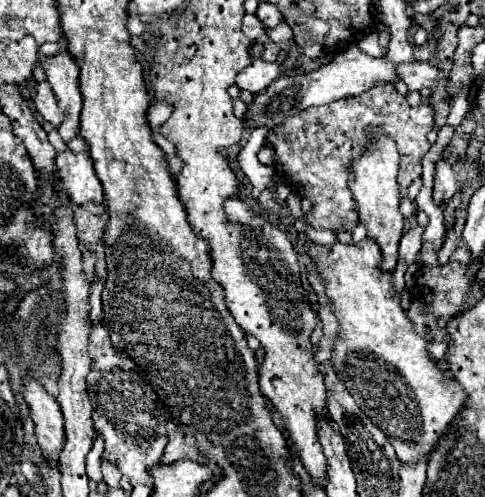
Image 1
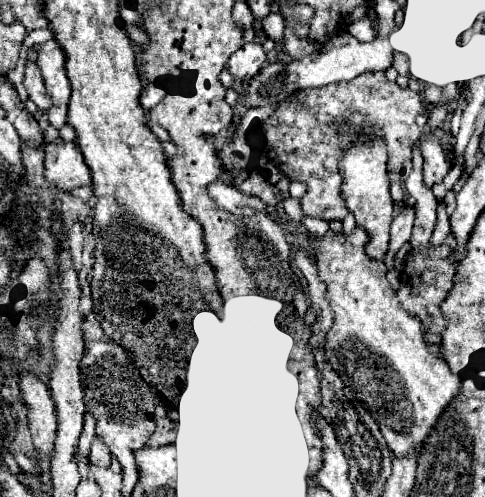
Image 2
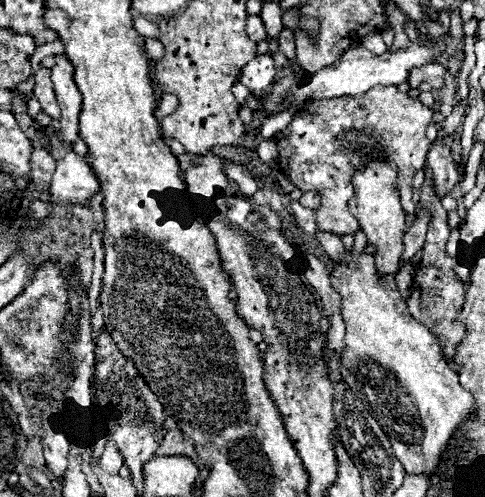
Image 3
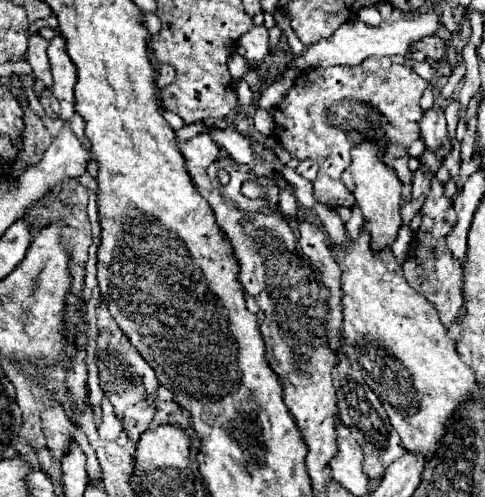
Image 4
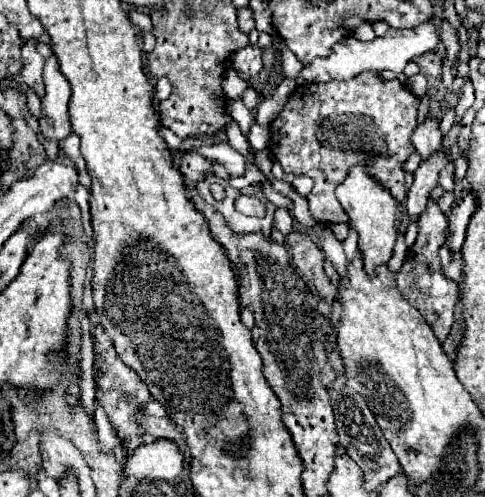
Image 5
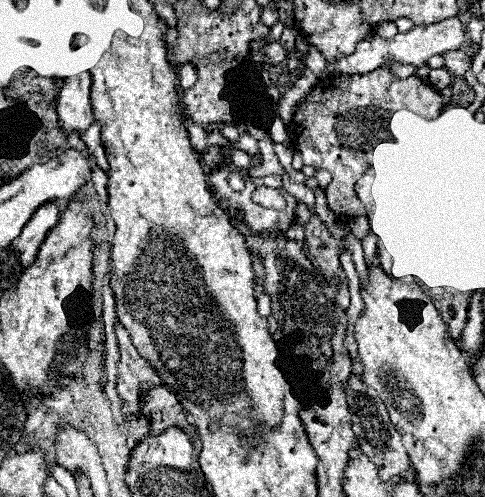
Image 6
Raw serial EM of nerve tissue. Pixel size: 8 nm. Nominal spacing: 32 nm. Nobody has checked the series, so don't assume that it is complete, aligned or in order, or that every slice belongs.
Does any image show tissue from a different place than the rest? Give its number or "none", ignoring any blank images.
none

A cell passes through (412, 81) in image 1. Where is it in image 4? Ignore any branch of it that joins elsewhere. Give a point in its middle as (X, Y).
(434, 48)

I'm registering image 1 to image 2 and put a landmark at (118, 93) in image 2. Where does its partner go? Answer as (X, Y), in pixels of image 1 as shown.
(129, 108)

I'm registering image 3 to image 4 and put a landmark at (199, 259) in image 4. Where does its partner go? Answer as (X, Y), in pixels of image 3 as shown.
(203, 287)

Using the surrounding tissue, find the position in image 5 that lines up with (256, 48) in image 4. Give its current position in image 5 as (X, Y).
(250, 64)

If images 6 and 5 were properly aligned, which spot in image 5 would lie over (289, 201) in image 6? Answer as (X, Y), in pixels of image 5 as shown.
(271, 208)

